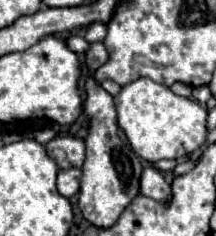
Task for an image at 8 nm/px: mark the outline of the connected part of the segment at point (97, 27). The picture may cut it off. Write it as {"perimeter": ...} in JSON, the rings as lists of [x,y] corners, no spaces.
{"perimeter":[[[94,22],[88,26],[88,32],[84,36],[88,42],[102,42],[106,38],[106,24],[104,22]]]}

